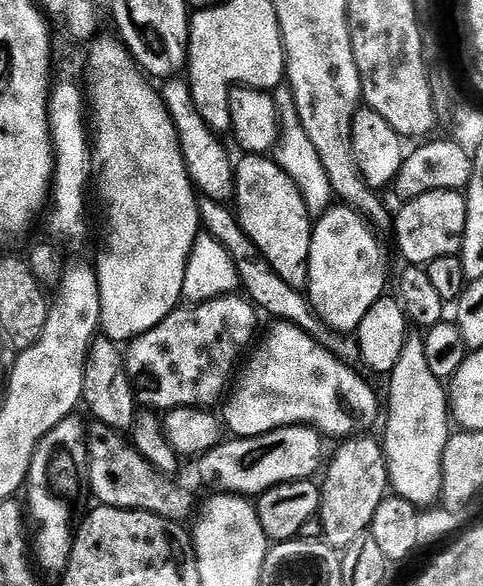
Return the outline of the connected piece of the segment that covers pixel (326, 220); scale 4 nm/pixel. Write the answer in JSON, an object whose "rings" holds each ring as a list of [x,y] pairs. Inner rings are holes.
{"rings":[[[329,206],[328,210],[315,220],[312,228],[312,244],[309,245],[307,259],[306,298],[322,323],[335,331],[352,333],[362,321],[362,317],[366,317],[369,309],[385,294],[388,263],[384,260],[384,251],[380,248],[379,241],[376,240],[377,232],[370,226],[369,220],[355,207],[336,206]]]}

